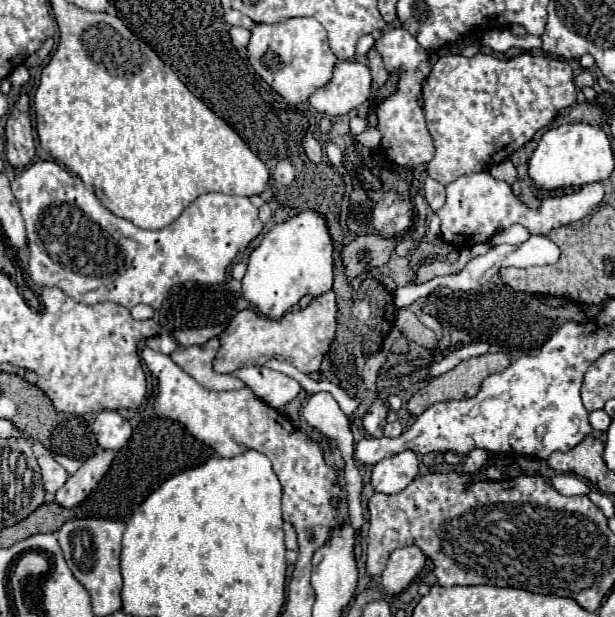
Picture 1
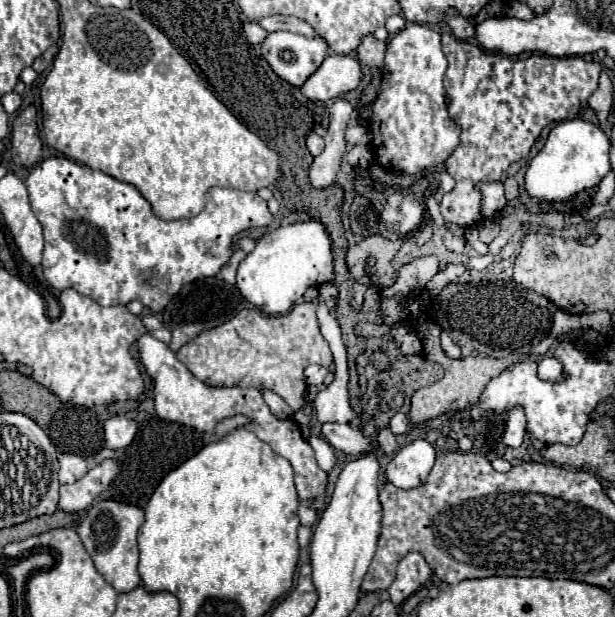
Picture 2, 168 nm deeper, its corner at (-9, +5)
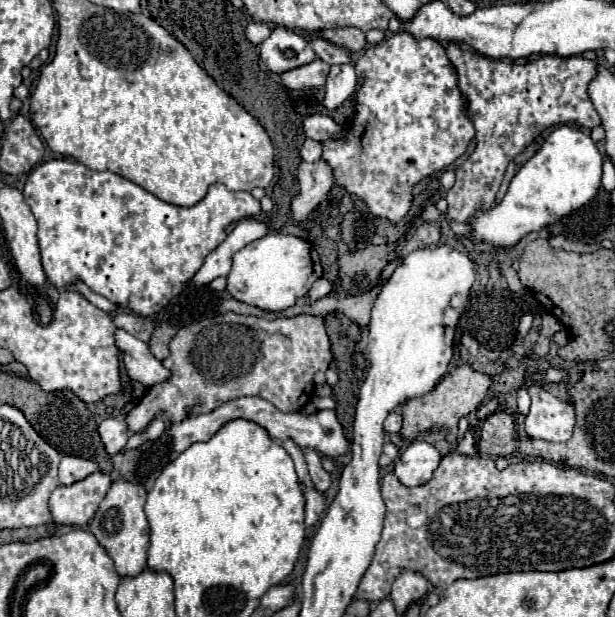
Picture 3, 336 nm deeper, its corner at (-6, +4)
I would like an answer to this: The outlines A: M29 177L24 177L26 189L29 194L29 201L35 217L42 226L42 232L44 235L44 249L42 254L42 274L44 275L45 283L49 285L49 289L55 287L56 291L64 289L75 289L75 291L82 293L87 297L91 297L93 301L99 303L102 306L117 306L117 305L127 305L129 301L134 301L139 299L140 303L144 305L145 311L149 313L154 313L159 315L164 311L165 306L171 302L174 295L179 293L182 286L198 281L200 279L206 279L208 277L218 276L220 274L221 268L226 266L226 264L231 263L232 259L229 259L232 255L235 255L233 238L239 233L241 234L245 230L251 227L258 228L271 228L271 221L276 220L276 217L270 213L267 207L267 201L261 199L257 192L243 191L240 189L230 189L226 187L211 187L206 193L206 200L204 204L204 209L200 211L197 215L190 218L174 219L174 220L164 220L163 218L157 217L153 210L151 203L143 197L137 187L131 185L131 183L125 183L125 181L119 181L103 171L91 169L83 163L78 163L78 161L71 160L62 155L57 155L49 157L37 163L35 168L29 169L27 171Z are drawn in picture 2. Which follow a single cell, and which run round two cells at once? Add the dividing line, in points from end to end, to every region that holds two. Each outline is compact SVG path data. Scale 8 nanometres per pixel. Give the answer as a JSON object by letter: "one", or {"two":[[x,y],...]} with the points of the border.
{"A":"one"}

